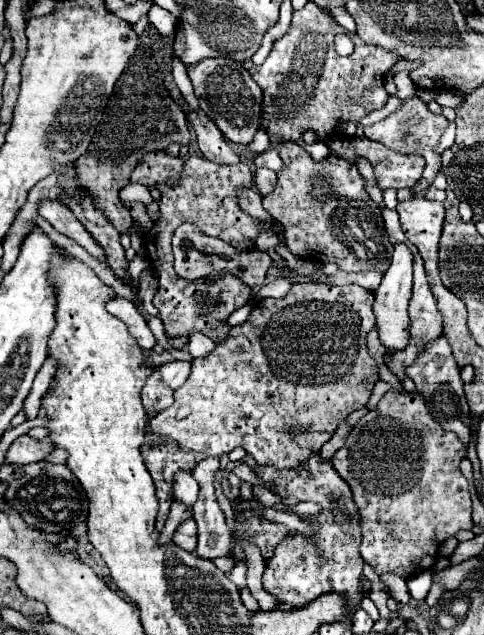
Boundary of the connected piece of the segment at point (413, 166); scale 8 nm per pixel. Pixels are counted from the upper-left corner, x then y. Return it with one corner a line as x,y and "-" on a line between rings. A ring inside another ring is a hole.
333,136
327,138
325,144
349,162
355,162
355,154
365,156
373,164
375,178
381,190
411,188
417,184
425,168
425,160
421,156
401,156
399,152
385,148
381,142
373,142
367,138

